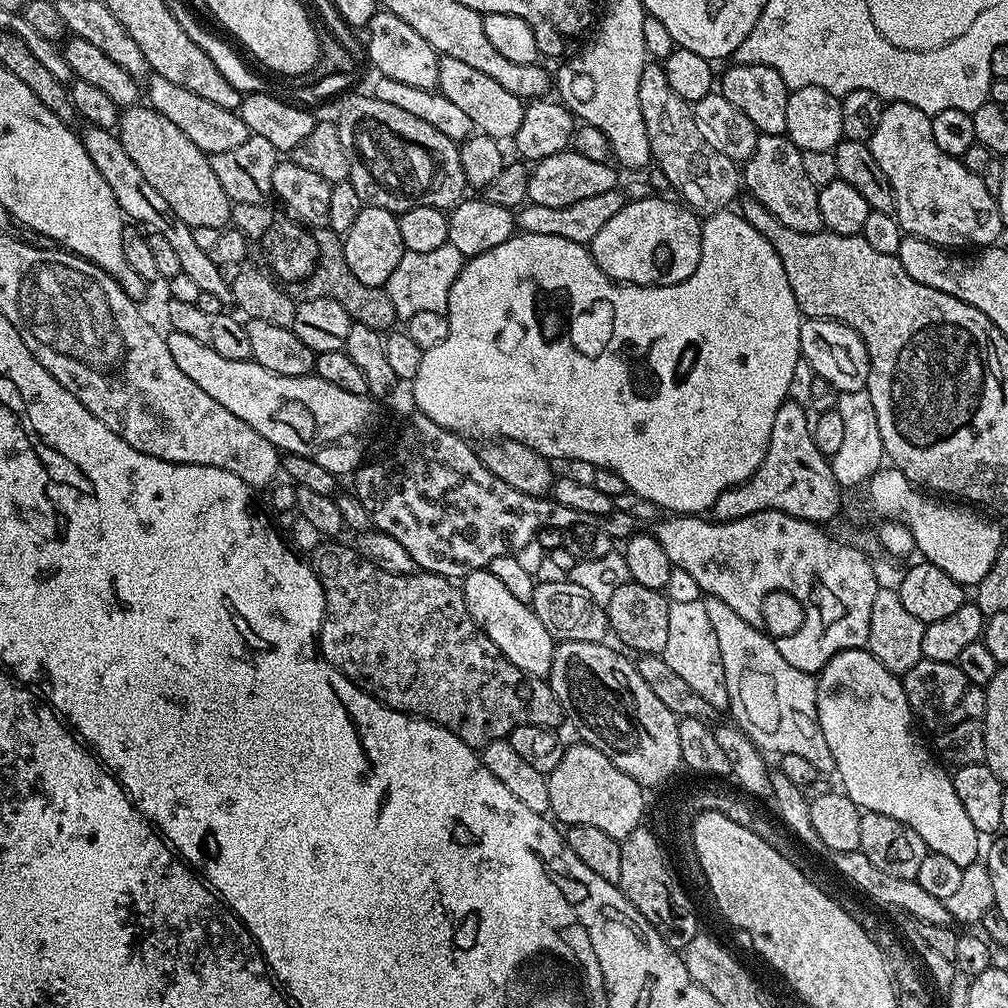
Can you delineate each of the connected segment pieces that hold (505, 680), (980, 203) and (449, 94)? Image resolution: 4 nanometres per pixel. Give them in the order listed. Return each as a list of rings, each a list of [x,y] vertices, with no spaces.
[[[340,542],[319,543],[310,552],[310,563],[312,571],[316,573],[318,582],[324,591],[324,621],[318,637],[320,655],[328,663],[334,665],[346,679],[354,682],[366,694],[373,696],[379,704],[385,704],[386,707],[399,712],[407,712],[409,716],[433,720],[438,726],[442,726],[453,732],[458,738],[462,738],[462,742],[466,742],[473,750],[482,750],[490,742],[505,739],[518,726],[559,729],[560,720],[562,721],[562,709],[552,685],[548,683],[547,679],[531,676],[523,672],[518,666],[514,666],[514,662],[510,662],[510,658],[506,658],[498,650],[498,646],[494,646],[494,642],[490,642],[490,638],[476,625],[474,618],[470,618],[470,610],[466,606],[466,598],[459,583],[453,582],[449,577],[435,576],[433,572],[423,570],[417,570],[410,576],[390,574],[386,570],[376,568],[374,562],[370,562],[365,556],[361,556],[355,547],[349,546],[347,548],[344,544],[336,543]]]
[[[894,100],[885,103],[882,118],[878,118],[878,126],[867,145],[874,154],[874,162],[882,166],[882,174],[886,174],[890,182],[896,203],[894,215],[907,235],[938,244],[945,250],[980,250],[999,241],[1006,226],[1000,217],[1000,207],[996,204],[994,193],[986,190],[983,176],[966,170],[963,159],[946,154],[938,147],[938,142],[934,142],[929,113],[906,102]]]
[[[443,56],[439,59],[438,90],[448,100],[461,108],[481,134],[494,137],[504,142],[513,139],[522,124],[525,103],[510,91],[503,89],[494,78],[487,77],[480,70],[475,70],[466,62]]]

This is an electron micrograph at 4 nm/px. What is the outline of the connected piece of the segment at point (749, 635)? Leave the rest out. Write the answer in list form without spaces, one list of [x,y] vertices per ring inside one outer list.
[[[708,598],[704,604],[718,638],[726,688],[729,690],[730,715],[735,727],[741,728],[765,753],[776,752],[780,756],[798,754],[807,758],[817,773],[831,773],[836,763],[818,722],[817,677],[790,666],[790,662],[778,654],[775,639],[767,632],[750,626],[750,622],[742,622],[726,602]]]

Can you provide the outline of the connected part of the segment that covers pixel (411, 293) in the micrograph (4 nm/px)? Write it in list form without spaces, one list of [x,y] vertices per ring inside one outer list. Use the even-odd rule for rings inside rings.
[[[450,243],[438,246],[437,250],[432,250],[429,253],[406,250],[402,256],[402,261],[398,262],[397,269],[394,270],[385,284],[387,293],[390,294],[390,300],[394,305],[397,319],[407,322],[410,317],[423,311],[445,313],[448,308],[450,288],[464,268],[465,259],[461,251],[455,249]]]

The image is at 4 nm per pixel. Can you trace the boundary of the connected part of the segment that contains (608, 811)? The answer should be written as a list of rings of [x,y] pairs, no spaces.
[[[583,742],[575,743],[565,747],[562,762],[547,773],[551,815],[564,826],[598,826],[598,830],[610,834],[610,838],[618,841],[626,839],[630,830],[641,827],[643,820],[640,819],[643,816],[645,819],[645,789],[630,778],[630,774],[622,774],[622,770],[618,770],[618,766],[614,766],[602,750]]]

